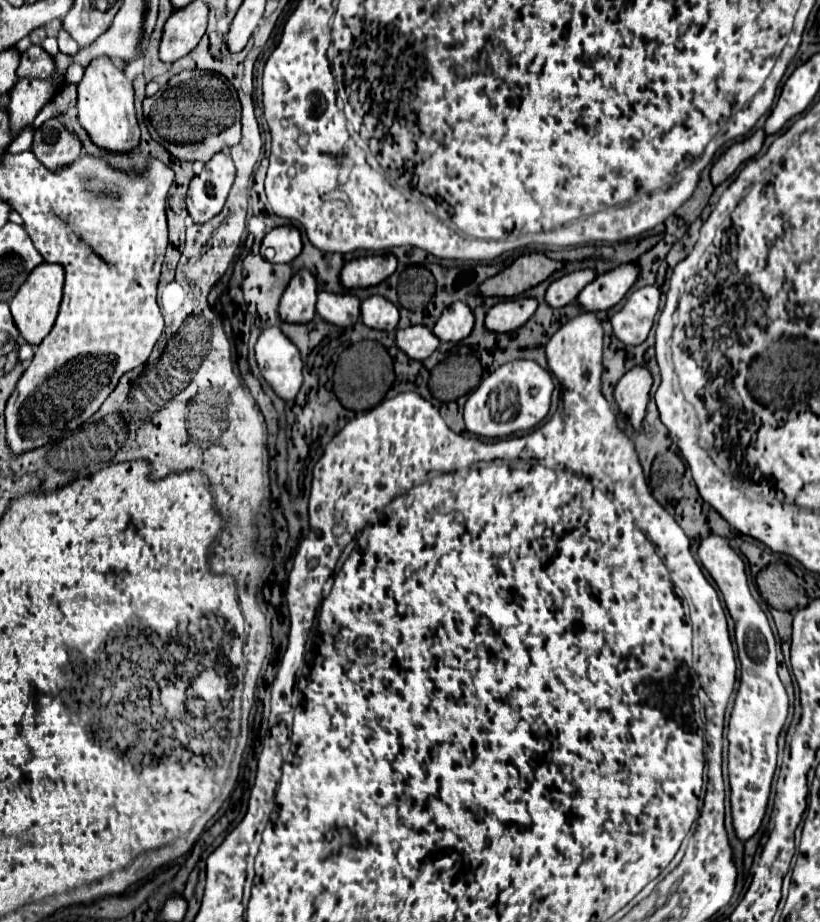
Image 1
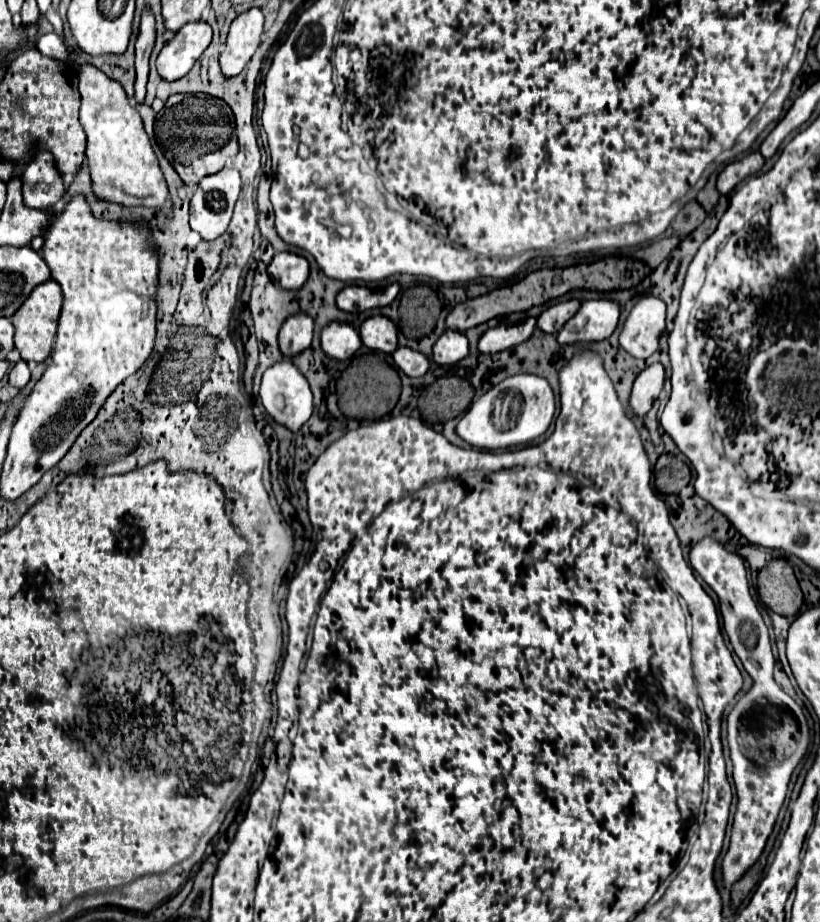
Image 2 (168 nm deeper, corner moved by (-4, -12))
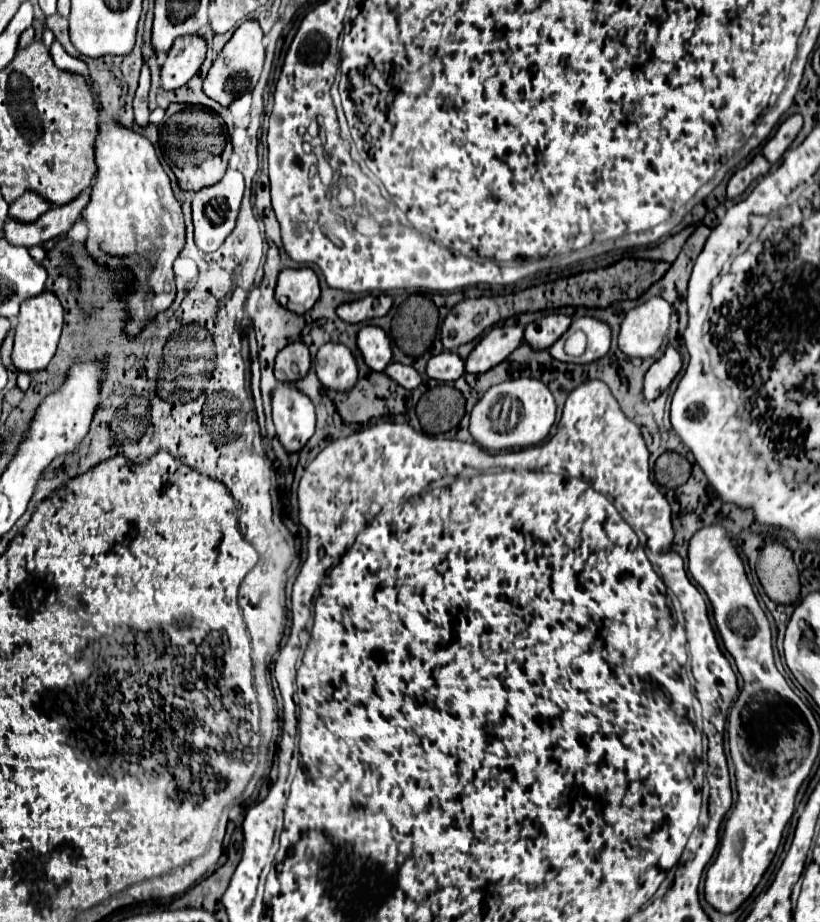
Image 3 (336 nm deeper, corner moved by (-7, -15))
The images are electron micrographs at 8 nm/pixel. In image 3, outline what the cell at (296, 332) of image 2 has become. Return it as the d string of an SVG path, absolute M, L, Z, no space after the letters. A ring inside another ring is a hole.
M292 343L292 345L286 345L278 353L274 375L278 381L296 383L308 375L310 363L312 363L312 359L310 359L308 347L302 343Z

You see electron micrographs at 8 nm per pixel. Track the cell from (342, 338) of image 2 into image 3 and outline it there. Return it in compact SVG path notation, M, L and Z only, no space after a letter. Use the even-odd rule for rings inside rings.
M326 343L318 349L314 371L320 383L332 391L350 391L358 381L358 367L348 347Z

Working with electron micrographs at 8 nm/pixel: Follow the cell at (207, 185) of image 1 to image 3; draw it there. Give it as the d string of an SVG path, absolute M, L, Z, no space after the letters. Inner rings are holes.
M228 169L226 175L216 185L204 187L202 191L194 193L194 199L192 199L194 241L200 251L204 251L204 253L216 251L226 241L226 237L234 231L242 193L244 193L244 177L242 177L242 173L238 173L234 169Z

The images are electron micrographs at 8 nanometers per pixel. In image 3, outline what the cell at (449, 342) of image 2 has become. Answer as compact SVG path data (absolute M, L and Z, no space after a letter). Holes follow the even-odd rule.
M444 351L428 361L426 375L436 381L456 381L464 375L464 361L456 353Z

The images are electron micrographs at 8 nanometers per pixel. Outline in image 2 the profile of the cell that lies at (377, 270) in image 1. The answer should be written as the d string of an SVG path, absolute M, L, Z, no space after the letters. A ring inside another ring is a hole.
M391 284L383 290L383 294L371 294L363 286L345 286L337 294L337 306L345 312L365 312L377 306L387 306L399 294L399 284Z

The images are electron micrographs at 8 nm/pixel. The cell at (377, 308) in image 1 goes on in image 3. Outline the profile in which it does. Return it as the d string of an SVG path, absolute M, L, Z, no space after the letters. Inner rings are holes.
M374 325L360 327L356 343L364 357L364 363L372 371L384 371L388 367L388 363L392 361L390 339L380 327L374 327Z

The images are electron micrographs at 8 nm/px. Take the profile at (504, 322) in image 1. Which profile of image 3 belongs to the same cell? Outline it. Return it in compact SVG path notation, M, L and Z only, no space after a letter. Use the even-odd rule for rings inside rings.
M494 327L490 329L482 341L474 347L474 351L466 359L466 373L480 375L488 369L502 363L524 339L524 327Z

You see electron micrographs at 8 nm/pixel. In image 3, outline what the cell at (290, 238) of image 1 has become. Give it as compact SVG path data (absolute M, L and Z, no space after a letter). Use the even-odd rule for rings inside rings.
M284 269L278 277L276 299L292 313L308 313L320 299L316 273L312 269Z

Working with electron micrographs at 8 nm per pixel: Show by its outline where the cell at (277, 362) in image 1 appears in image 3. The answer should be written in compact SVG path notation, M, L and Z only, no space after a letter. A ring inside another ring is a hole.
M278 383L272 397L276 435L288 453L298 453L314 435L314 405L292 383Z

